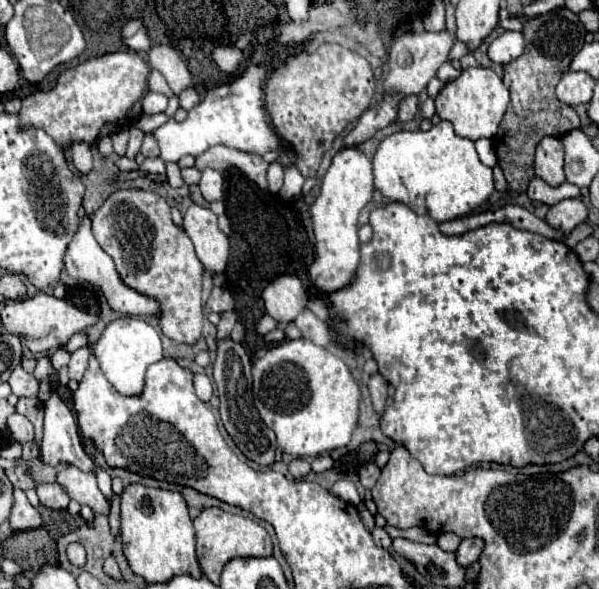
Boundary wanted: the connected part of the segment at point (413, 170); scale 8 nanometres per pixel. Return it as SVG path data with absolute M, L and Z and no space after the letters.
M446 120L428 132L396 132L384 138L374 154L374 186L386 198L404 202L416 214L428 214L436 222L468 216L494 192L492 168L480 162L474 142L458 138Z

